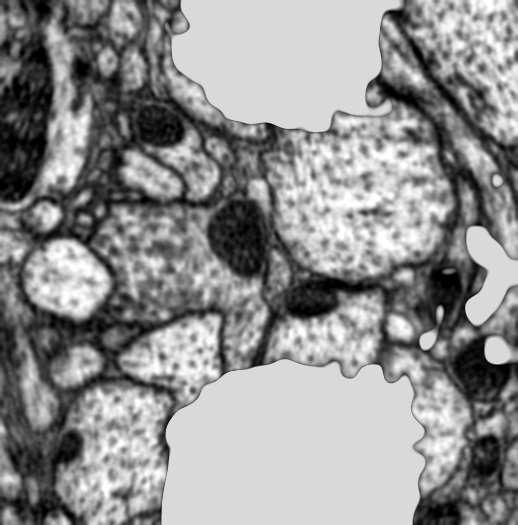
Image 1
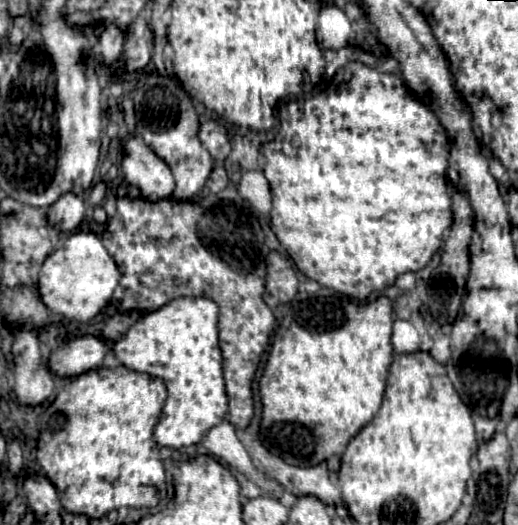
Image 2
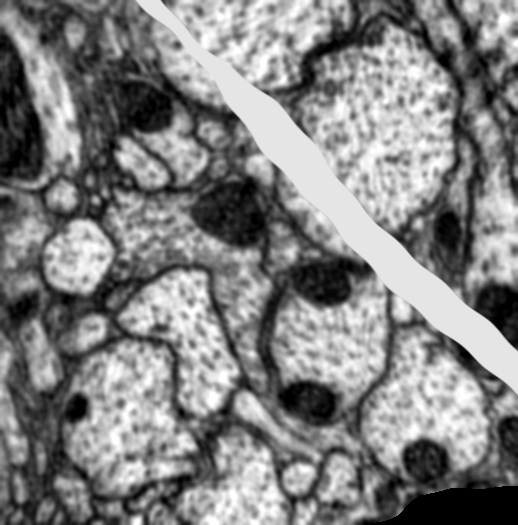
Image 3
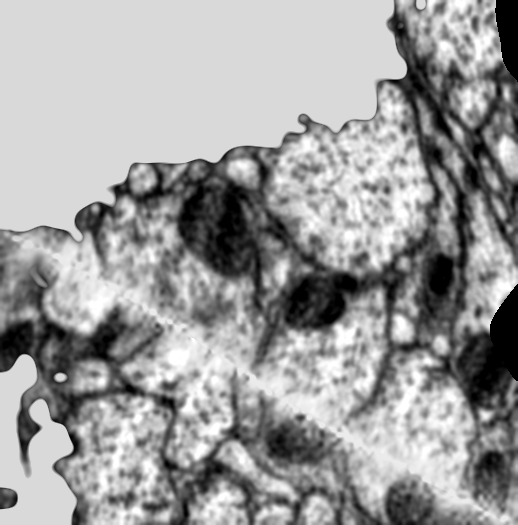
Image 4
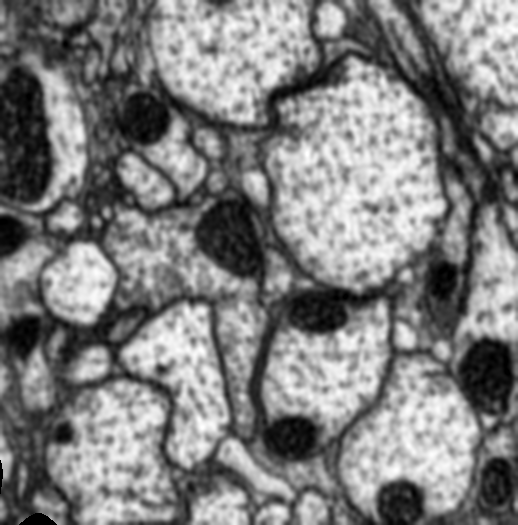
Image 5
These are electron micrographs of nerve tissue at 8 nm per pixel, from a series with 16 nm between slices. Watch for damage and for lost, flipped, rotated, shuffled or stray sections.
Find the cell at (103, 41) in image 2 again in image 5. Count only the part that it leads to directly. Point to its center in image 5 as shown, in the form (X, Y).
(92, 61)

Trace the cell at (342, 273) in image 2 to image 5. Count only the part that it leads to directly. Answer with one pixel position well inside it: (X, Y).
(355, 167)

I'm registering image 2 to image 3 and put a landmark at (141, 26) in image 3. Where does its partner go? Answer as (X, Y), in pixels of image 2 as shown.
(164, 26)

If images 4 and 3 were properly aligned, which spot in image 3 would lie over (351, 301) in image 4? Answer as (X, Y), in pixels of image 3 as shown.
(356, 283)

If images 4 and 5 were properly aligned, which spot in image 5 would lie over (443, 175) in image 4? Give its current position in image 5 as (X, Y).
(460, 190)

